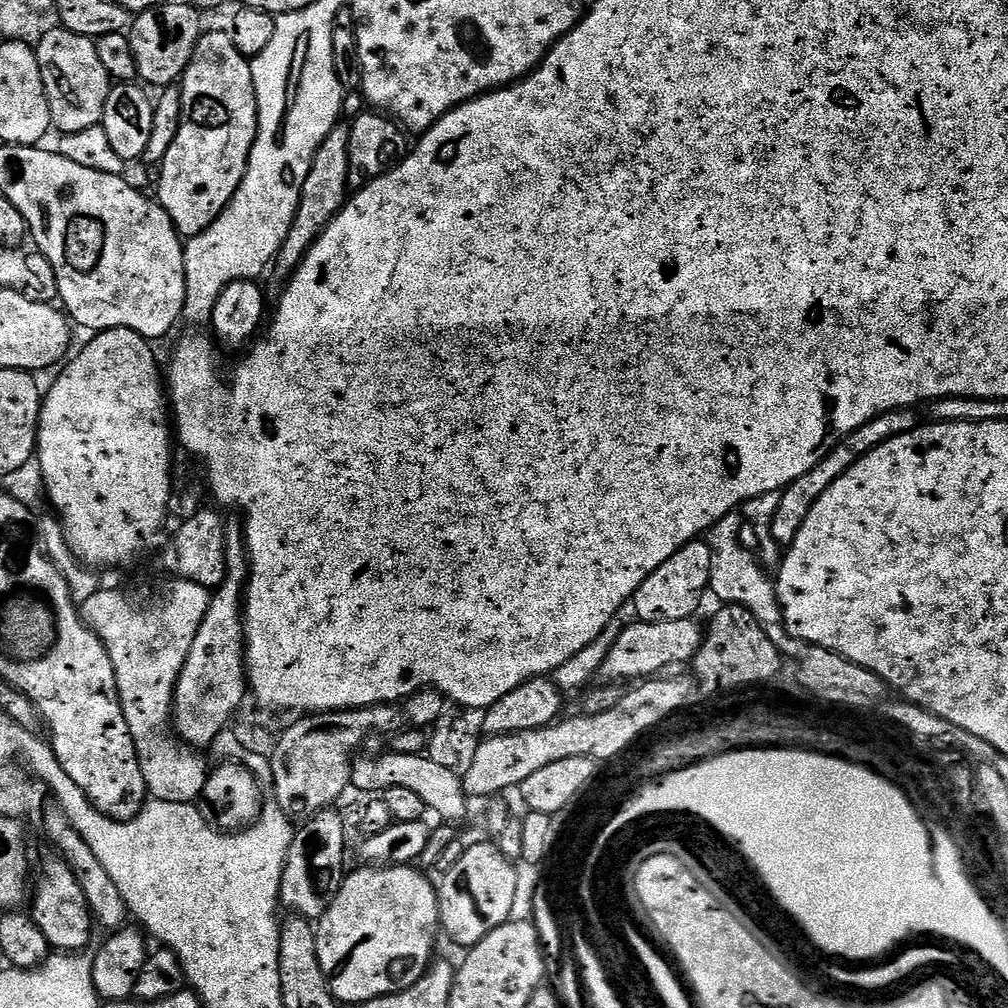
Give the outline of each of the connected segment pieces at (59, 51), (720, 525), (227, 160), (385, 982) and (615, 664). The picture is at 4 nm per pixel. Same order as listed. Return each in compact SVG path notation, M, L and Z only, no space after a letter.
M59 26L49 27L36 45L38 66L42 70L42 82L46 98L50 102L52 128L57 133L90 130L104 119L104 107L108 92L114 87L106 66L98 59L96 40L91 36L74 34Z
M739 511L724 515L722 519L709 528L704 541L710 547L710 582L708 587L711 595L720 599L721 605L737 604L745 607L758 620L761 629L766 633L772 644L781 655L798 662L809 649L799 636L792 636L785 628L784 615L781 612L780 599L776 593L775 583L762 570L753 552L746 550L740 542L741 526L744 518Z
M205 31L196 43L196 49L188 69L179 81L180 88L180 129L172 145L164 152L164 161L158 164L160 196L158 203L174 222L181 237L191 238L202 234L222 214L222 210L234 198L238 186L248 169L248 159L256 141L258 126L258 98L254 90L252 65L224 32Z
M360 866L357 872L349 871L345 875L344 880L340 884L338 894L334 898L334 902L330 902L330 906L326 910L326 914L322 914L318 923L315 925L316 941L318 942L318 962L322 966L322 974L328 980L328 988L333 996L341 1005L356 1004L363 1006L368 1000L377 1000L380 996L393 996L395 992L406 990L410 986L414 986L423 978L425 972L428 971L433 963L432 951L436 948L436 932L441 931L440 911L438 910L438 891L437 885L427 880L425 873L416 866Z
M695 619L678 622L632 622L624 626L602 661L598 671L599 679L604 682L620 682L616 680L632 680L643 682L661 675L663 668L672 668L675 664L686 665L692 662L699 652L705 638L705 629L696 625Z

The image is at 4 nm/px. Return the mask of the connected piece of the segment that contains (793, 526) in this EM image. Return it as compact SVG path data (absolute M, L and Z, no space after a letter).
M896 408L893 412L884 412L870 422L858 426L858 430L851 432L841 444L837 444L836 447L829 450L826 458L822 458L822 462L818 462L816 472L818 477L820 476L820 485L817 488L808 484L809 482L797 482L783 489L778 496L780 501L776 504L776 513L772 516L773 538L781 546L792 544L794 538L798 538L798 530L802 530L802 522L806 522L806 514L810 514L812 504L820 496L820 493L830 490L832 483L838 478L842 478L842 474L846 474L846 470L850 470L850 466L854 466L854 462L861 460L870 450L874 450L882 442L886 442L898 434L906 434L917 428L918 419L916 420L914 413L912 408Z

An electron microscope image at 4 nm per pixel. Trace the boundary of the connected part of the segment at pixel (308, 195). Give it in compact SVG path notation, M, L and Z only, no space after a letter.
M337 123L330 134L326 134L326 142L318 146L318 154L314 154L314 162L310 166L310 174L306 174L306 182L302 182L302 194L298 202L298 210L294 222L290 226L290 234L286 234L286 242L280 247L274 261L274 272L280 282L287 281L292 273L304 261L304 255L311 250L314 242L324 233L324 228L342 211L350 196L348 174L350 172L350 134L348 124Z

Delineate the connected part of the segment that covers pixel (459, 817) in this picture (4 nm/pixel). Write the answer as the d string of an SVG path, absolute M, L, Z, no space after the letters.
M389 751L380 758L359 757L353 761L351 770L351 787L368 794L382 794L386 789L394 786L405 787L422 799L427 809L440 814L440 818L447 823L460 824L468 814L469 799L464 791L463 779L439 759L421 754L406 755Z

